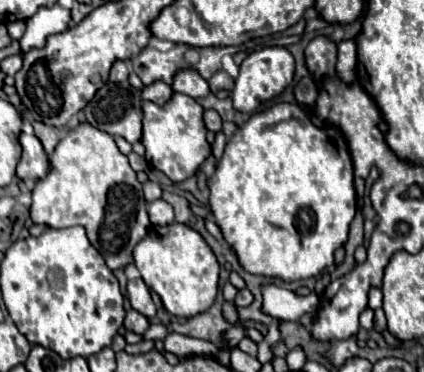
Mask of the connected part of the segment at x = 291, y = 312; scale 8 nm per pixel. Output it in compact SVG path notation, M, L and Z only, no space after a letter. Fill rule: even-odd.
M266 285L262 309L264 309L264 313L268 313L280 321L296 321L306 313L316 313L318 299L316 299L316 293L300 297L290 289L284 289L278 285Z

